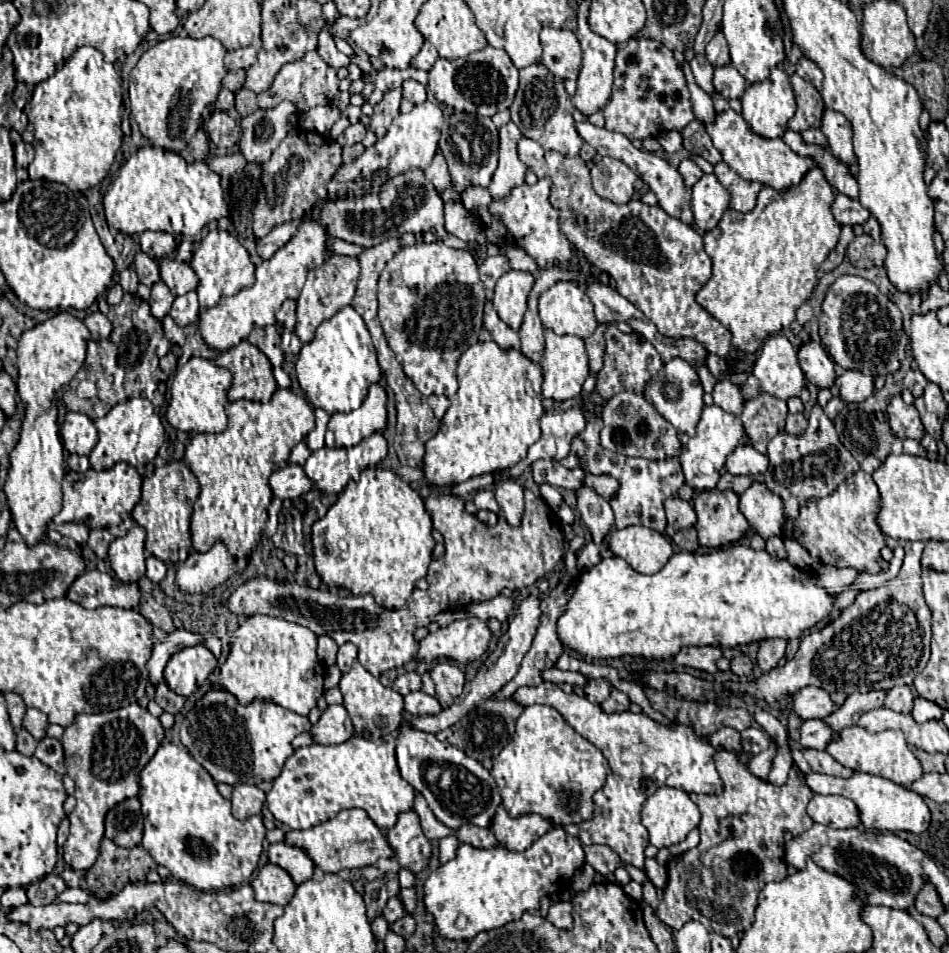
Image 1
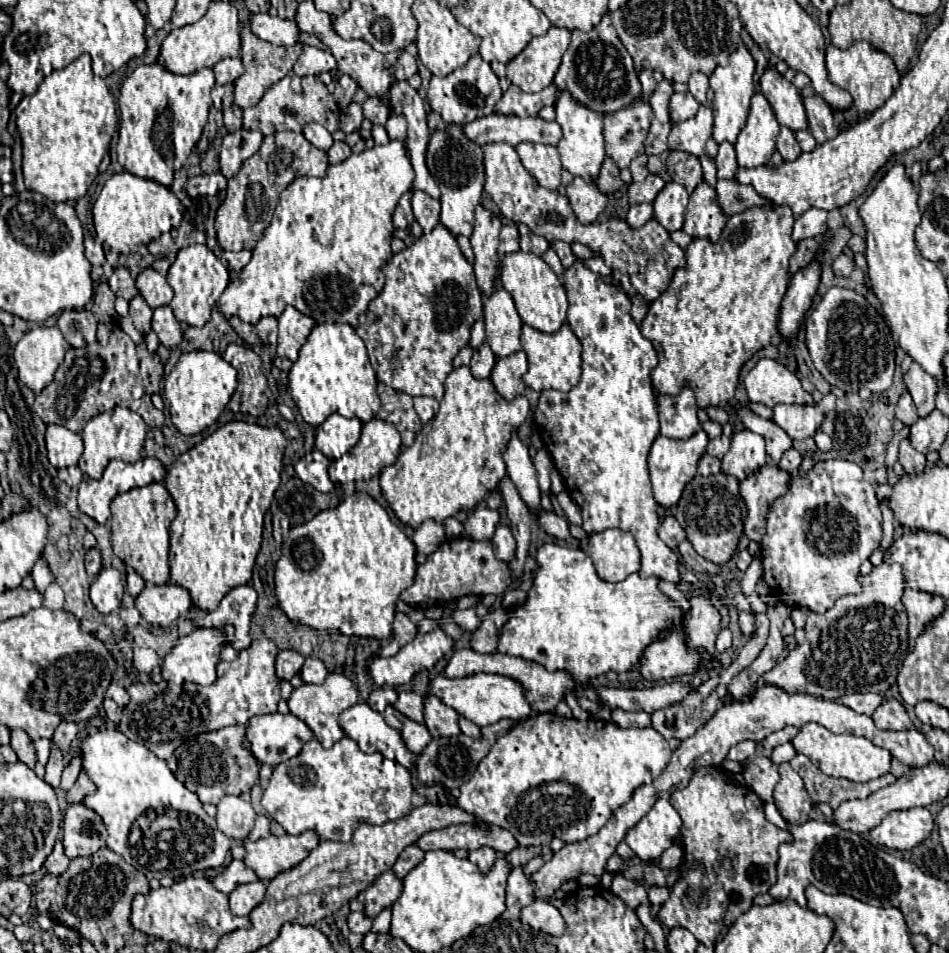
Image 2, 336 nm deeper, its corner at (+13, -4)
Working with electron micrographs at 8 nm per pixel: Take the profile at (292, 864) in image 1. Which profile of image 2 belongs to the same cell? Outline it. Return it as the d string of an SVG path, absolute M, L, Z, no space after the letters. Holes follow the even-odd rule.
M231 860L231 864L221 874L217 874L215 878L211 878L211 884L219 892L223 892L223 894L231 894L237 886L247 884L247 882L255 882L255 880L259 880L259 878L255 876L253 870L249 870L243 864L243 860Z

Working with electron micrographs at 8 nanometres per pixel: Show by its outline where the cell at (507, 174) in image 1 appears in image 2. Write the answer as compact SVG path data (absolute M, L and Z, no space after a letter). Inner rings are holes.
M477 204L471 246L475 252L473 268L477 276L477 286L483 296L491 296L497 290L495 278L499 264L499 254L497 254L499 230L501 230L501 218L485 210L481 204Z

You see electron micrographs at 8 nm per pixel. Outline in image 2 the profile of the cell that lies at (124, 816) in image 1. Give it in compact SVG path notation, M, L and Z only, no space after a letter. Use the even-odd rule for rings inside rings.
M71 804L65 812L63 846L67 858L93 856L105 846L107 830L103 820L83 804Z

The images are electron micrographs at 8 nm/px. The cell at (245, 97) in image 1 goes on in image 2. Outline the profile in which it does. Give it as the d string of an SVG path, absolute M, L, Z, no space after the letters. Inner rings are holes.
M231 106L231 108L227 108L227 110L223 110L223 118L225 118L225 128L229 130L229 132L237 132L237 130L241 130L243 128L243 122L241 122L241 108L239 106Z

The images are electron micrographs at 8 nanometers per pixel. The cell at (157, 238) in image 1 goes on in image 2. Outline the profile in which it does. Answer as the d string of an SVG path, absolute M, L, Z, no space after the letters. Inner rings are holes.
M170 232L164 233L156 240L153 240L151 244L149 244L149 252L151 252L153 256L165 256L173 244L174 239L171 236Z

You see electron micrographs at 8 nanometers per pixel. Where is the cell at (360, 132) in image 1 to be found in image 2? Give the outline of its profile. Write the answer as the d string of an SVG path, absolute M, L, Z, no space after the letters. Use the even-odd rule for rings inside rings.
M335 142L327 154L329 154L329 164L337 164L351 154L351 148L345 142Z

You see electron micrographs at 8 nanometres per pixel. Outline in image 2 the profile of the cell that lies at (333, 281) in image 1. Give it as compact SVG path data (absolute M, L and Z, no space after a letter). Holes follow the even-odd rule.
M287 306L285 312L279 316L279 346L277 354L281 358L289 358L291 362L297 360L301 346L305 344L307 336L311 334L315 322L301 314L297 308Z

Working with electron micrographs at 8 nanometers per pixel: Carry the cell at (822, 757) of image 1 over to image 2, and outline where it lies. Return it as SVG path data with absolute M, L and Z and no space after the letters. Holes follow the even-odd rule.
M797 754L789 764L803 778L811 800L815 804L825 802L833 810L845 800L867 798L875 790L879 790L879 788L883 788L887 784L893 784L897 780L893 774L885 774L881 778L875 778L875 780L869 780L869 782L863 782L863 784L845 780L845 778L833 778L833 776L823 774L817 766L813 766L811 760L807 756L803 756L803 754Z

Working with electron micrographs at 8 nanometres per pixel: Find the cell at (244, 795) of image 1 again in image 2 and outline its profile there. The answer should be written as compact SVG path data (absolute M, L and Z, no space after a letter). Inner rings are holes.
M225 796L217 806L217 828L231 840L243 840L249 836L255 824L255 810L239 796Z

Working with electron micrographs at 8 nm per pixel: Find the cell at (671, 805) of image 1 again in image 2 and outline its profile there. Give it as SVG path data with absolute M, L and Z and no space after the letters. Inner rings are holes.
M669 800L655 802L651 812L635 824L625 842L641 860L657 860L671 844L675 844L681 828L681 818Z

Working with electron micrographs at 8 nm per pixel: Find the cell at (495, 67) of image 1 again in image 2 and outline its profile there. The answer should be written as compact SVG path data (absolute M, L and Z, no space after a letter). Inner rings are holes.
M473 56L465 64L465 68L459 68L445 78L433 76L431 84L429 84L429 106L431 106L431 110L439 112L443 116L443 120L449 122L449 124L461 126L461 124L473 122L475 118L493 114L495 102L499 98L501 98L499 78L495 76L491 66L481 56Z

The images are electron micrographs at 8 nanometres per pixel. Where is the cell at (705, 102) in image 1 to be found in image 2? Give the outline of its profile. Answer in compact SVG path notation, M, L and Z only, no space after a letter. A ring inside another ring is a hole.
M701 156L701 166L703 166L703 180L709 184L709 186L715 186L717 184L717 168L715 168L715 162L707 156Z

